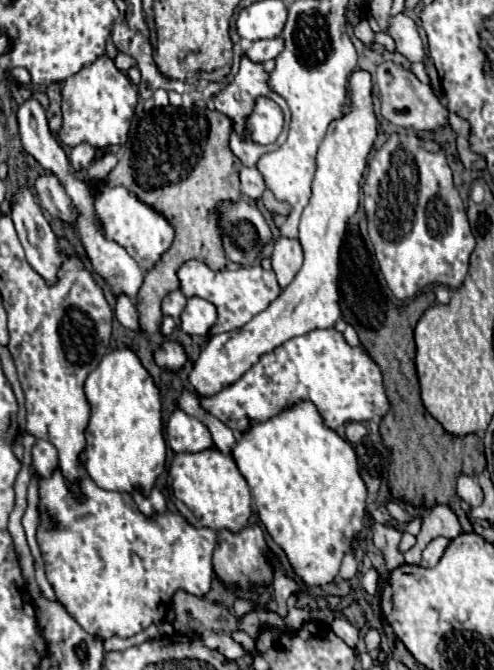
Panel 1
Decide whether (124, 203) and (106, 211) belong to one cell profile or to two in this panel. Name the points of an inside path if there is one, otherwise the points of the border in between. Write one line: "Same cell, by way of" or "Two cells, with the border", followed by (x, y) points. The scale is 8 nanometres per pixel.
Same cell, by way of (115, 207)

